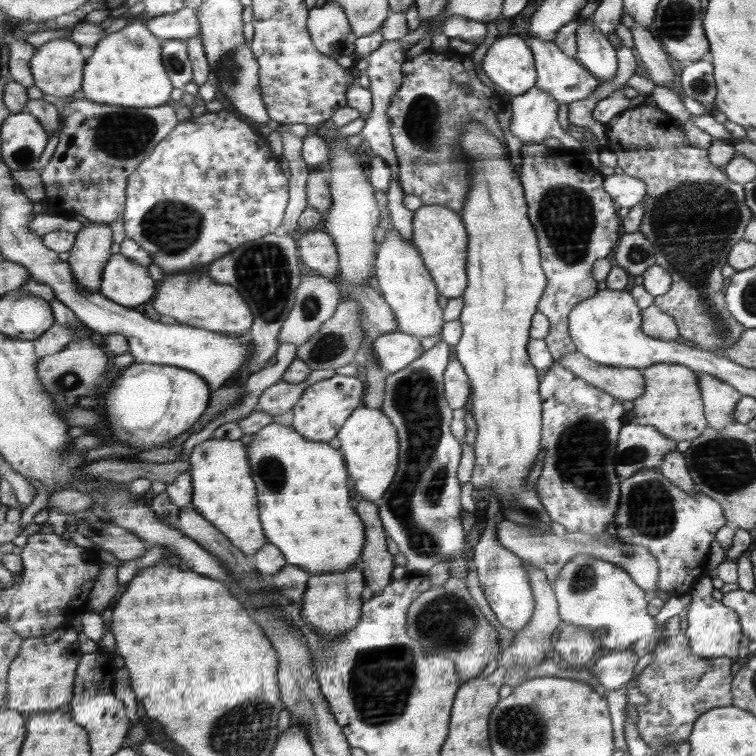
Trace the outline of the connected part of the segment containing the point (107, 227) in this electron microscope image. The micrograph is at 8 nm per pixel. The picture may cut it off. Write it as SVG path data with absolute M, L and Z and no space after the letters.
M89 221L78 233L78 241L71 250L70 264L82 288L96 294L102 291L103 278L112 254L114 232L110 223Z

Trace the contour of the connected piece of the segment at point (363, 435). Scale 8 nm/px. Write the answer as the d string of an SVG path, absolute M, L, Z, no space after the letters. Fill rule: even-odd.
M362 406L347 419L347 423L339 430L338 438L340 440L339 450L344 453L344 458L347 459L348 475L352 476L354 490L360 492L364 500L377 502L386 492L397 470L398 438L396 428L381 410Z

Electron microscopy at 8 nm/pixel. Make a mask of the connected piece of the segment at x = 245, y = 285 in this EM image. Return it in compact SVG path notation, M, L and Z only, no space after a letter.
M268 234L256 241L247 242L246 245L239 246L221 258L220 262L212 264L210 275L219 283L236 286L248 302L252 302L252 310L256 310L256 326L250 329L250 338L256 338L260 342L260 354L256 358L250 357L246 361L240 373L247 376L260 372L268 366L268 360L275 356L279 350L279 334L282 332L283 322L290 316L295 304L295 292L299 288L300 272L298 272L298 262L296 262L296 244L290 235L277 236Z

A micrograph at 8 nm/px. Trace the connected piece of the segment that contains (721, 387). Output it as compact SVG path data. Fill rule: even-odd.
M696 372L702 387L703 410L706 412L707 427L714 430L726 429L736 424L733 414L743 394L731 383L718 380L710 374Z

